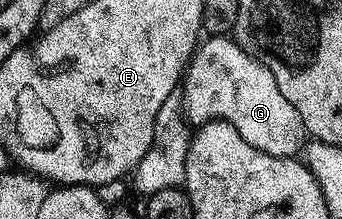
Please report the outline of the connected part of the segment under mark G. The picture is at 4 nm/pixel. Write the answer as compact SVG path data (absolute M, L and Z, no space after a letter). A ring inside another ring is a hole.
M229 36L206 37L193 51L179 87L179 99L183 118L190 127L196 128L204 122L214 120L226 122L235 128L235 132L239 132L239 136L243 136L243 140L247 140L247 144L251 144L251 148L267 156L292 158L302 149L307 138L303 124L299 120L299 112L295 112L295 108L291 108L289 101L283 97L283 92L279 92L275 76L271 76L271 72L267 72L267 68L259 64L259 60L252 58Z

